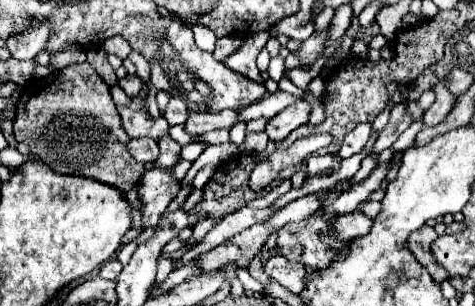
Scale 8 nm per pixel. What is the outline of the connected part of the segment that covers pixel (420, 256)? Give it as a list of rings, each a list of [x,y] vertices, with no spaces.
[[[423,227],[423,229],[415,231],[415,233],[411,233],[411,237],[409,237],[409,241],[407,241],[409,251],[415,253],[417,261],[419,261],[421,265],[425,265],[431,273],[437,269],[437,267],[435,267],[435,261],[433,261],[433,255],[431,255],[431,251],[429,251],[429,245],[431,245],[435,239],[437,239],[435,229],[433,229],[433,227]]]

